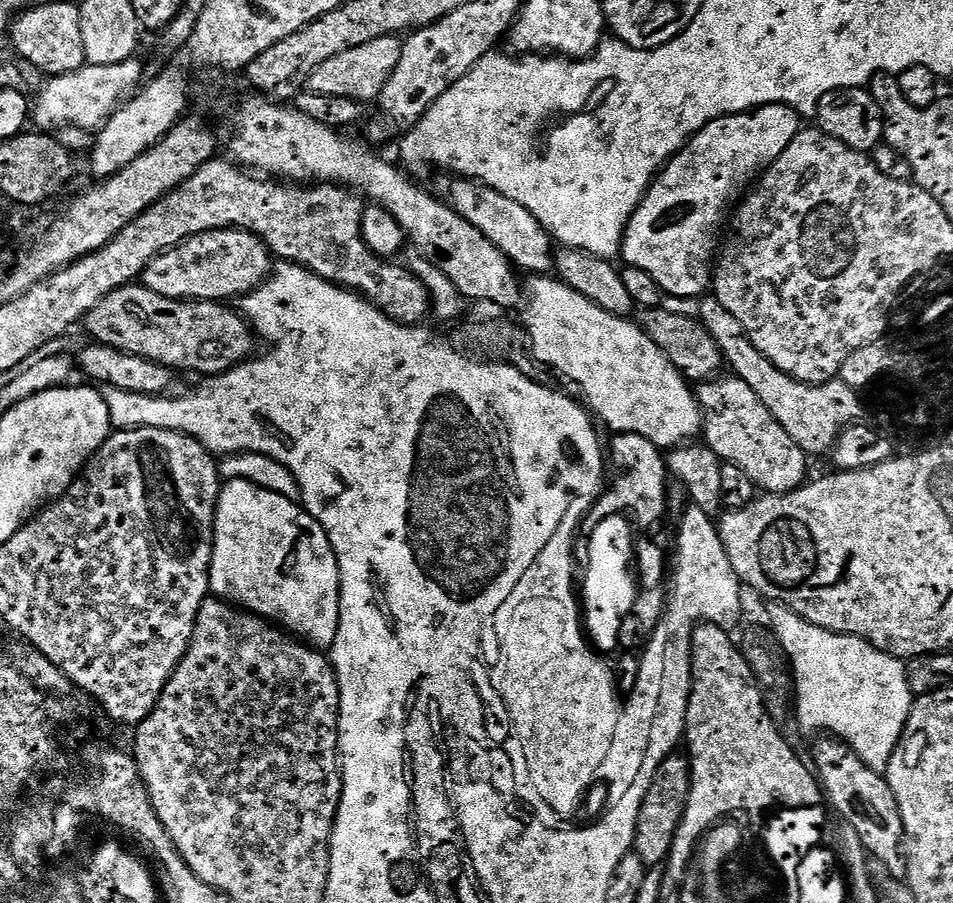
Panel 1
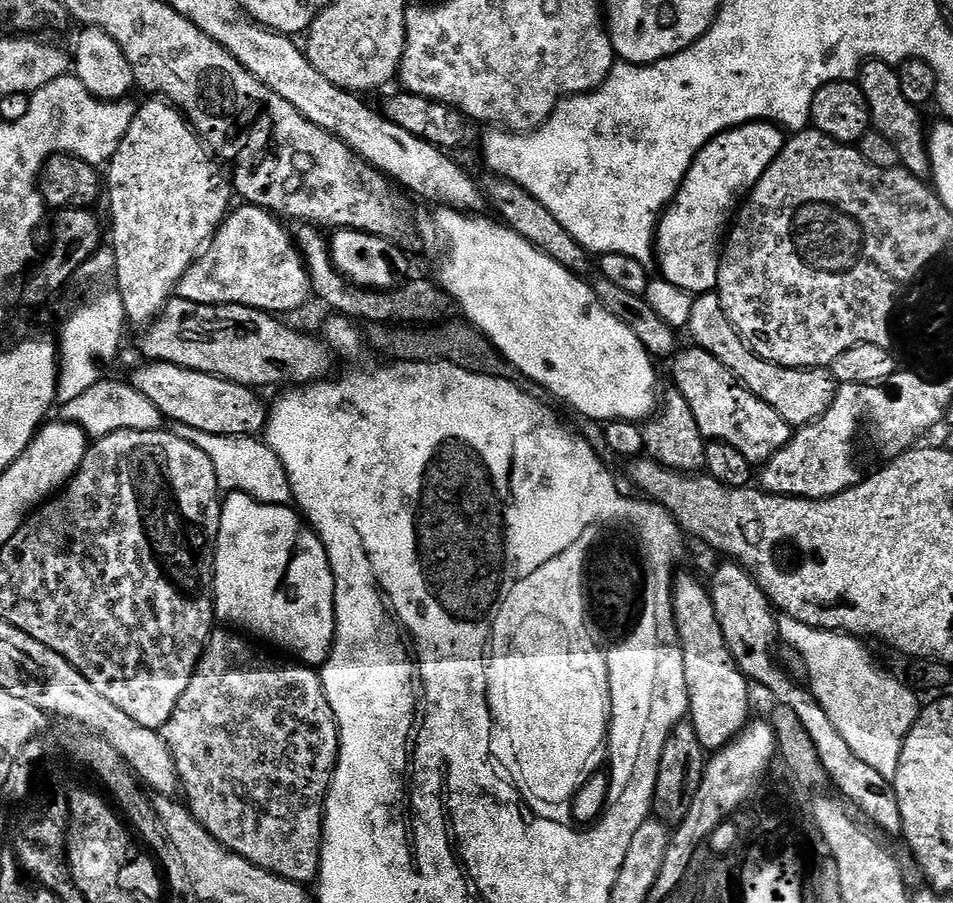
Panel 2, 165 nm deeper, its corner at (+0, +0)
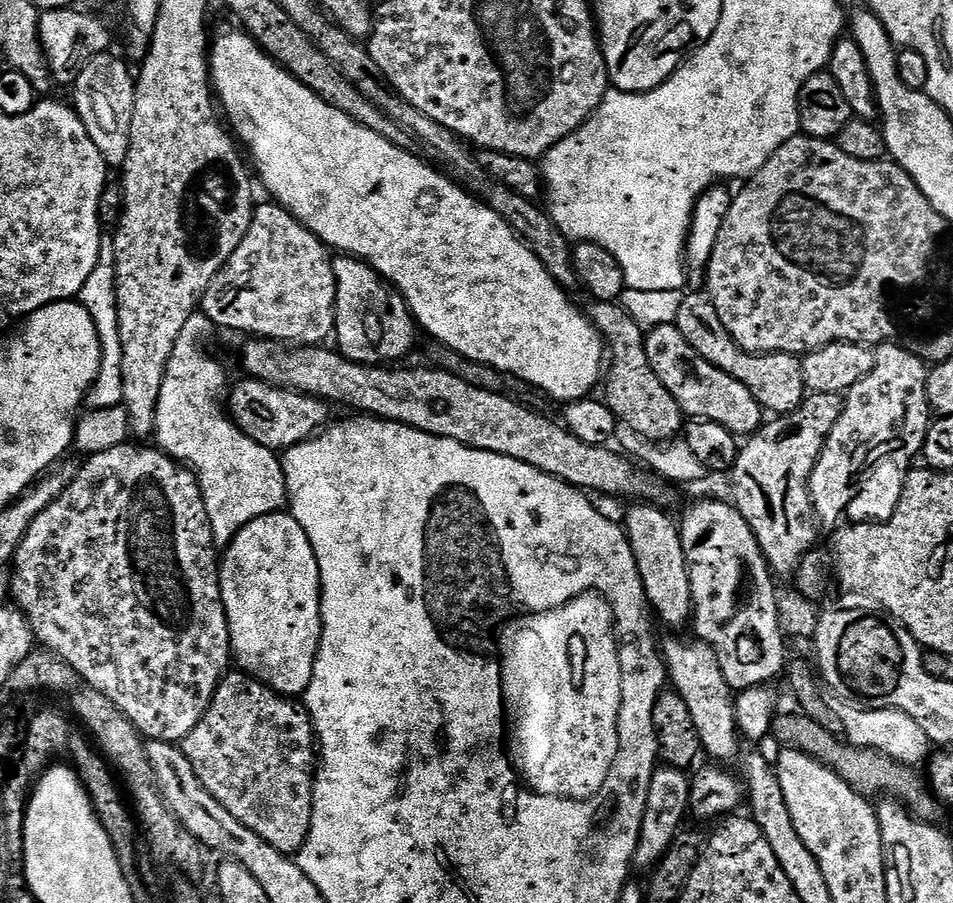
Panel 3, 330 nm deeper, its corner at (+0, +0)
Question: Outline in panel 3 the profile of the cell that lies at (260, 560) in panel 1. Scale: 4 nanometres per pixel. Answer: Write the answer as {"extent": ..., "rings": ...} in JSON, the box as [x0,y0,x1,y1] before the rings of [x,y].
{"extent":[219,511,322,697],"rings":[[[287,511],[266,514],[246,522],[238,530],[219,561],[220,593],[228,619],[232,654],[237,664],[255,680],[261,680],[281,696],[303,697],[314,674],[314,662],[320,649],[322,614],[320,613],[320,571],[314,546],[306,538],[306,530]]]}

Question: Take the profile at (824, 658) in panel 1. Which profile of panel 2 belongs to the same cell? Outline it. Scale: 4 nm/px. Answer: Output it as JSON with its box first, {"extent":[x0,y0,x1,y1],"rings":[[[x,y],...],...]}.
{"extent":[776,615,918,781],"rings":[[[785,615],[777,619],[776,630],[783,643],[794,646],[806,658],[810,691],[822,710],[826,710],[830,722],[834,722],[834,730],[846,738],[850,750],[862,762],[892,781],[904,740],[918,715],[917,693],[903,679],[895,680],[890,673],[883,672],[855,635],[811,628]]]}

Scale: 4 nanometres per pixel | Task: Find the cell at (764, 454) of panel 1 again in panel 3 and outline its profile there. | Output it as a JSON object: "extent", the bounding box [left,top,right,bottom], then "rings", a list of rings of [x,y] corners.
{"extent":[645,323,766,438],"rings":[[[675,323],[658,326],[645,335],[646,358],[650,358],[650,366],[654,366],[654,374],[662,381],[662,386],[674,394],[678,406],[684,411],[685,417],[698,420],[718,422],[718,426],[726,426],[737,438],[747,438],[760,431],[766,420],[766,413],[760,404],[738,382],[730,378],[730,374],[722,374],[718,366],[710,366],[706,358],[702,358],[682,338]]]}

